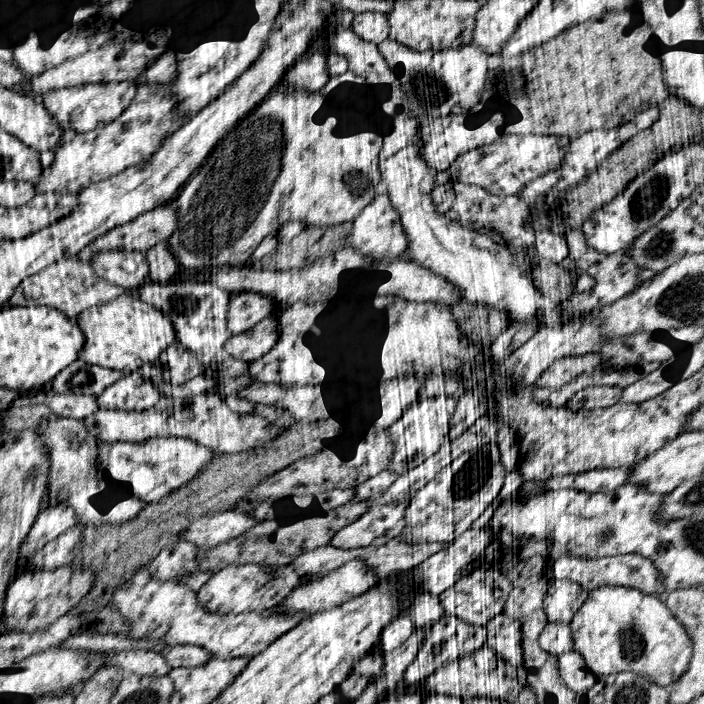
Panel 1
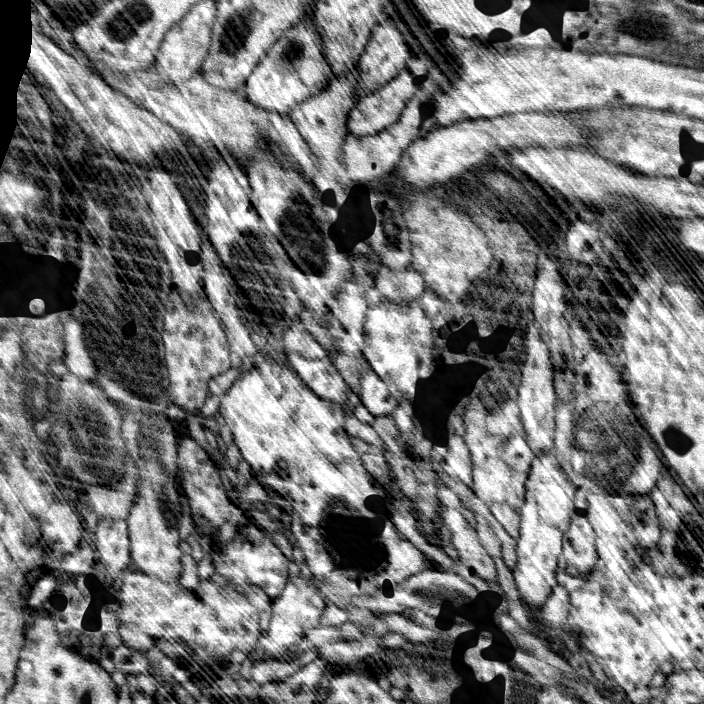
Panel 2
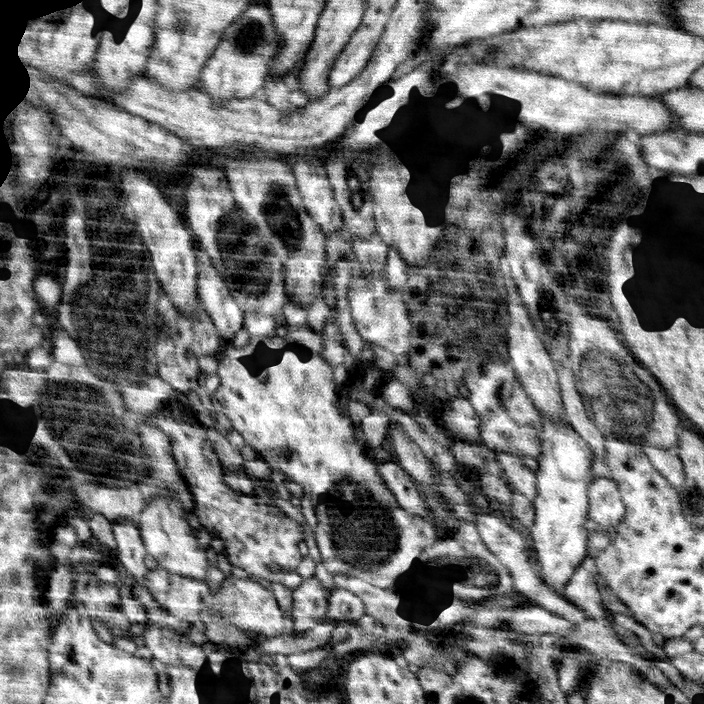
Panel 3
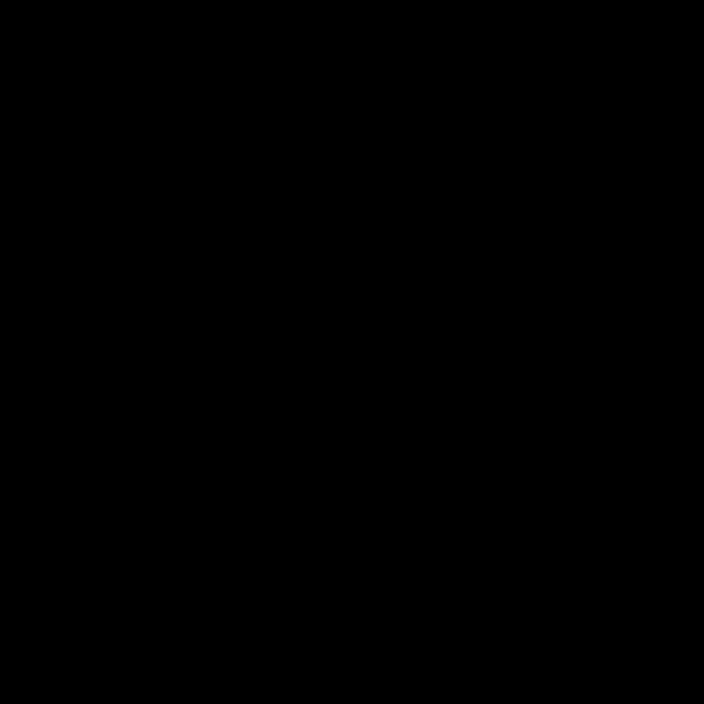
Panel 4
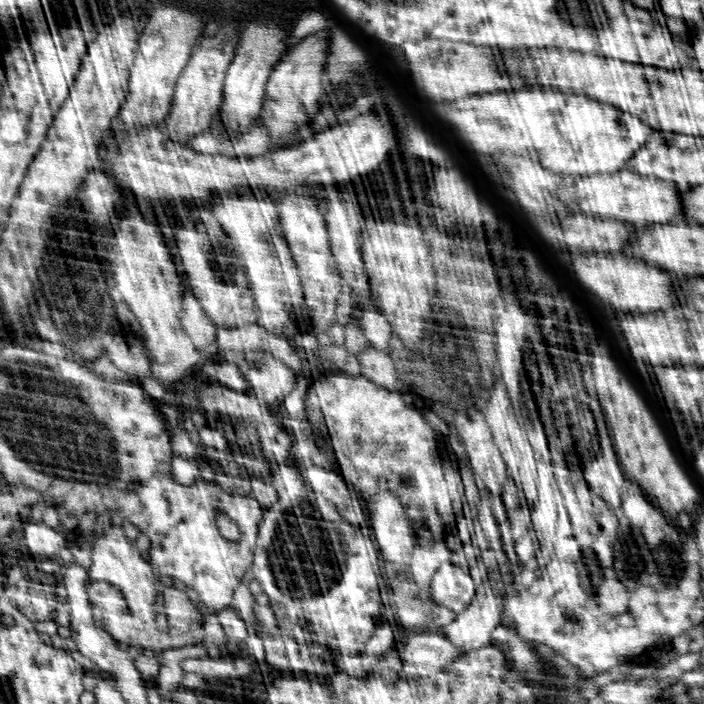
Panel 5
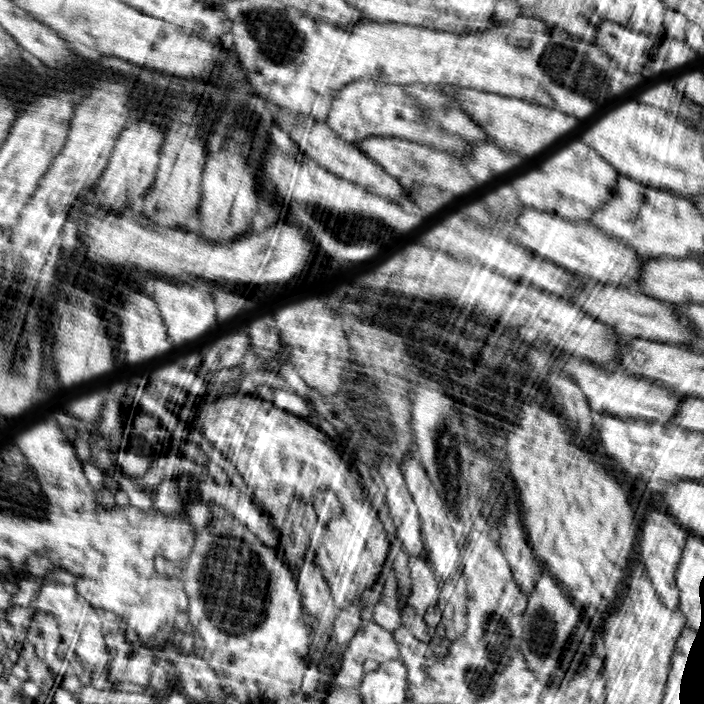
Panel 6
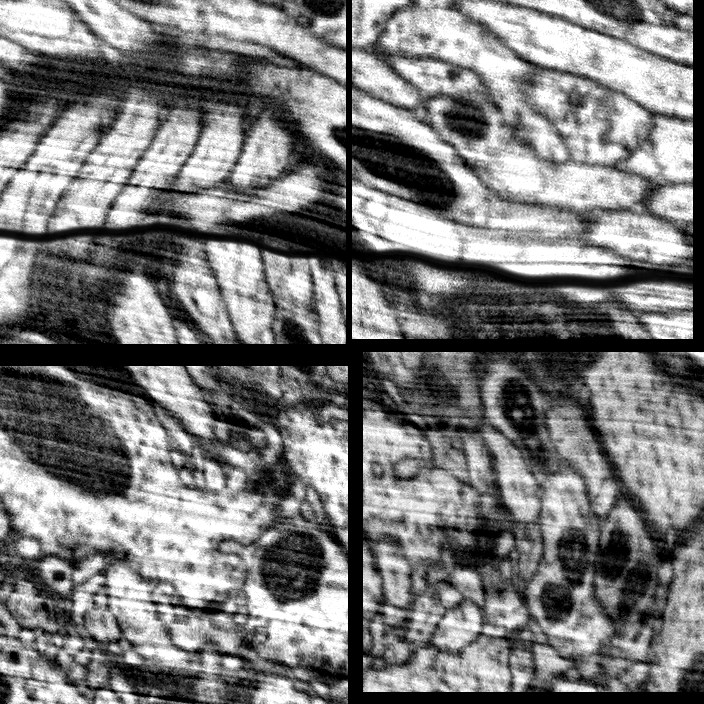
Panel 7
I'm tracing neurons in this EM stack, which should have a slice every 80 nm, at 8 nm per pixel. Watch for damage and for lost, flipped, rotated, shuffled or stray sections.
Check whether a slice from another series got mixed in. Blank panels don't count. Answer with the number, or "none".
1

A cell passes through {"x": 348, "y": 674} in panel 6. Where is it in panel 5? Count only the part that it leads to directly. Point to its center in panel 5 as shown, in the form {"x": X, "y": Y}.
{"x": 452, "y": 588}

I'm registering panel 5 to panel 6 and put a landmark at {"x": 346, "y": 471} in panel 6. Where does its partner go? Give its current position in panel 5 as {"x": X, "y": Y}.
{"x": 432, "y": 442}

